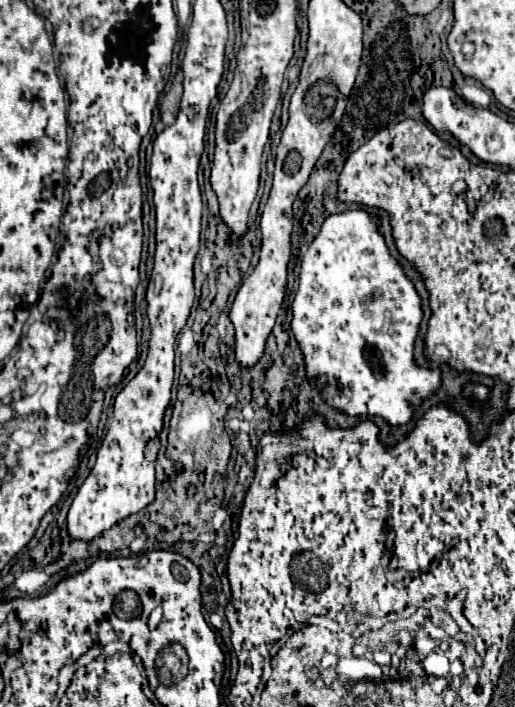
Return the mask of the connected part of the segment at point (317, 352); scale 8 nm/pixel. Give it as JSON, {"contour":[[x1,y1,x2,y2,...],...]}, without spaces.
{"contour":[[348,209,342,213,334,213,328,215,320,227,320,233,314,237,314,241,310,243,306,255,302,257,300,263,300,281,298,281,298,293,292,301,292,323,290,329,294,333,294,339,304,355,304,369,306,369,306,377,308,383,314,387,320,387,320,377,328,377,328,385,322,389,322,395,326,395,326,403,330,407,334,407,336,411,344,411,350,417,360,417,360,415,368,415,368,417,382,417,388,425,398,427,398,425,406,425,412,419,412,413,422,405,424,399,432,397,440,385,442,385,442,373,440,369,428,369,428,367,418,367,414,363,414,343,420,331,420,323,422,323,422,299,414,287,414,283,408,279,408,275,404,273,402,265,388,253,386,241,380,233,380,219,370,215,364,209]]}

